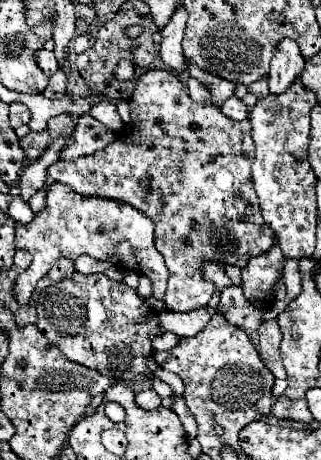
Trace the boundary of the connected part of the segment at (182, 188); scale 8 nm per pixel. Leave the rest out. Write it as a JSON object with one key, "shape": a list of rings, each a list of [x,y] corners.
{"shape":[[[147,71],[131,99],[129,99],[129,107],[131,107],[131,123],[125,125],[125,129],[121,131],[121,137],[107,145],[107,149],[99,151],[99,153],[93,153],[93,155],[85,155],[85,157],[79,157],[75,161],[57,161],[49,167],[49,177],[55,179],[57,183],[63,183],[67,187],[71,187],[75,193],[83,195],[83,197],[101,197],[101,199],[111,199],[111,201],[119,201],[119,203],[129,203],[131,207],[143,211],[153,223],[155,223],[155,249],[165,257],[165,265],[169,269],[169,285],[167,285],[167,293],[165,293],[165,305],[169,311],[193,311],[193,309],[199,309],[199,307],[205,307],[215,291],[215,285],[211,281],[207,281],[203,277],[203,263],[205,261],[213,261],[213,263],[219,263],[221,267],[225,265],[235,265],[239,269],[243,269],[243,265],[247,263],[247,255],[263,255],[275,244],[273,231],[271,227],[263,221],[261,217],[261,209],[259,209],[259,203],[257,203],[257,193],[251,185],[251,161],[255,157],[255,145],[253,145],[253,139],[251,139],[251,125],[249,121],[241,121],[241,123],[235,123],[231,119],[227,119],[217,107],[211,107],[211,105],[195,105],[195,101],[191,101],[191,97],[187,95],[187,89],[185,85],[181,83],[181,79],[169,71]]]}

